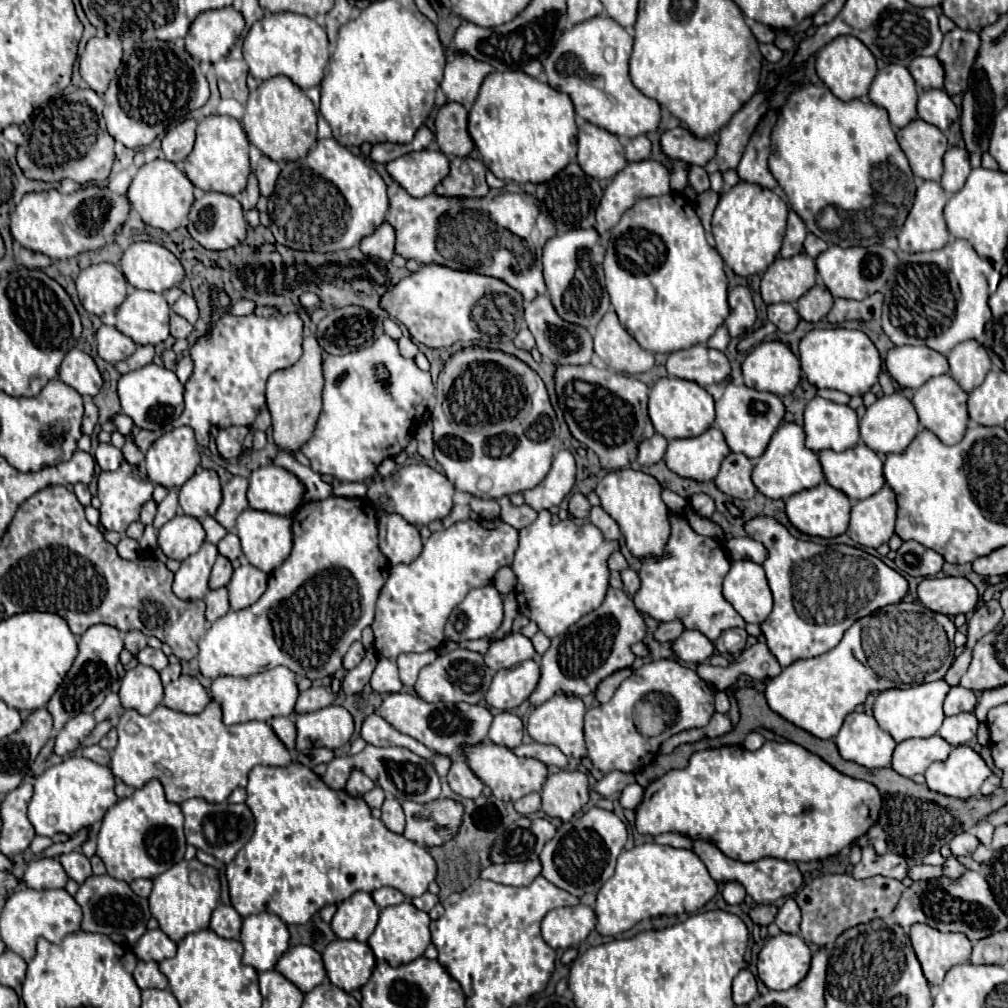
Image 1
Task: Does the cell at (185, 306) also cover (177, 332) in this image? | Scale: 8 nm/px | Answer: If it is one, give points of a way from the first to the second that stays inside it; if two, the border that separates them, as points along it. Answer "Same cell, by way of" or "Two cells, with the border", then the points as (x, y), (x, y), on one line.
Two cells, with the border (171, 311), (174, 311), (176, 314), (179, 314), (180, 316), (182, 316), (183, 319), (188, 320), (188, 322), (190, 322), (190, 324), (193, 325)

